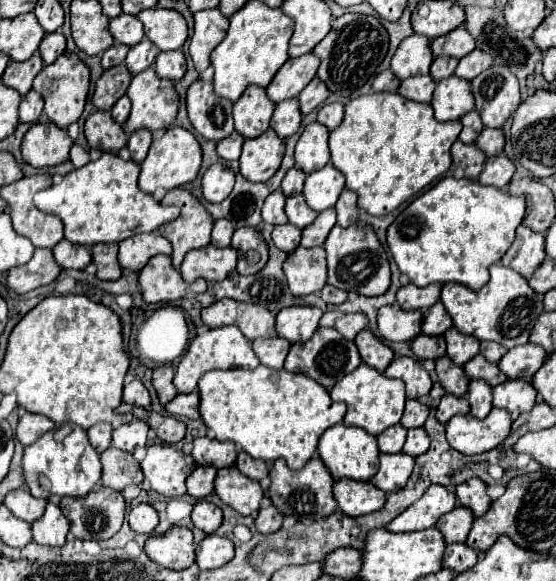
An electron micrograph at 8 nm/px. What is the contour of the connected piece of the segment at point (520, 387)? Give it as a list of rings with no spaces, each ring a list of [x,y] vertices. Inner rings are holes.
[[[508,379],[494,389],[494,407],[506,409],[514,415],[530,411],[536,403],[536,389],[530,379]]]

